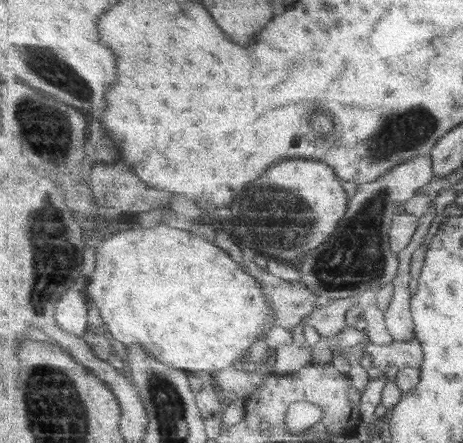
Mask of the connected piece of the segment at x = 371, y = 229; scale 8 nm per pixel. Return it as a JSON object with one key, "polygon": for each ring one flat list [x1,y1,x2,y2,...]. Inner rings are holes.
{"polygon":[[430,154,414,157,374,182,357,186,338,229,325,244,293,262,303,275,304,283,320,298,335,300,345,298,347,288,368,295,393,282,398,277,399,260,390,247,390,229,397,206,411,200,435,177]]}

